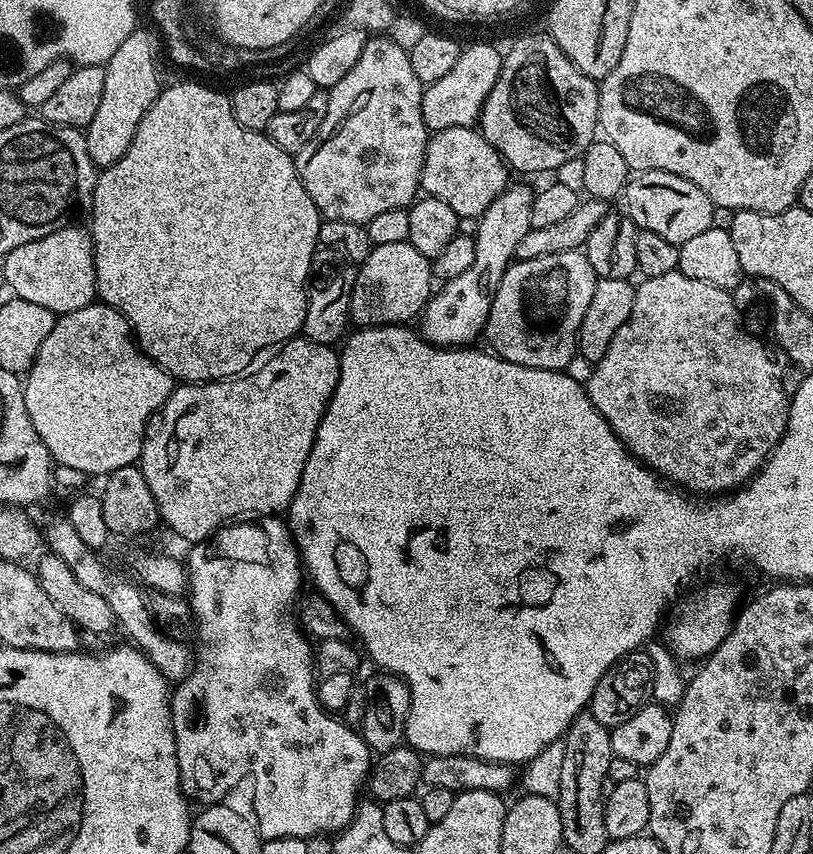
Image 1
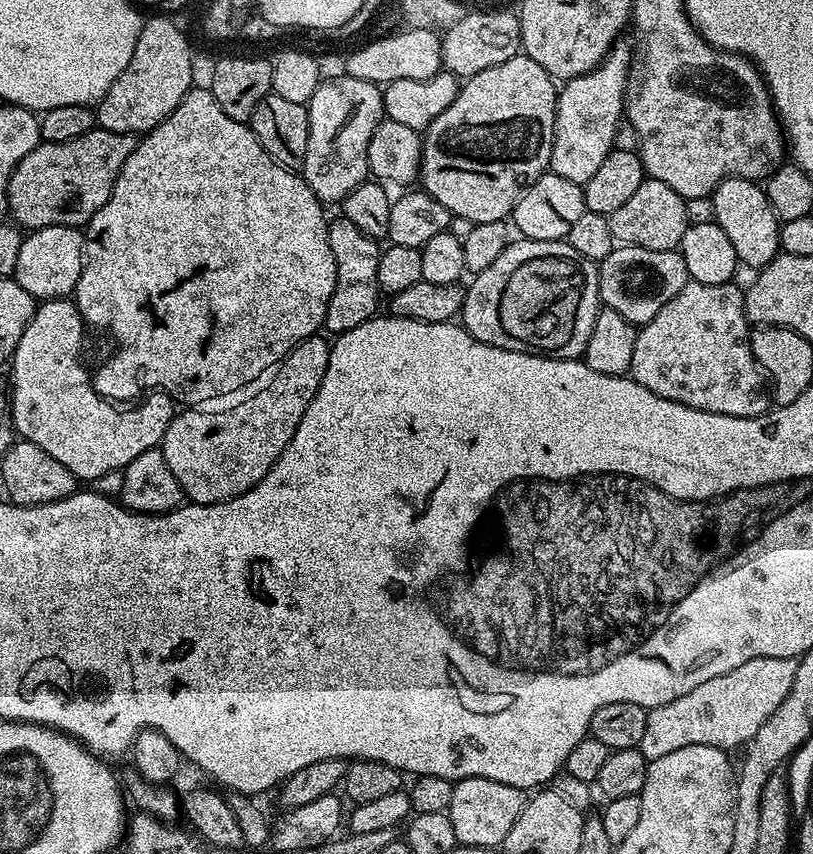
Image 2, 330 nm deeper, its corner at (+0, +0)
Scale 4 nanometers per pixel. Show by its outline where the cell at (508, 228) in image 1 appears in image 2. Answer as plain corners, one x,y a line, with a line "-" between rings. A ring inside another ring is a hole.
598,67
567,81
556,97
556,129
548,167
554,174
581,186
594,178
598,166
613,152
626,112
625,69
608,67

